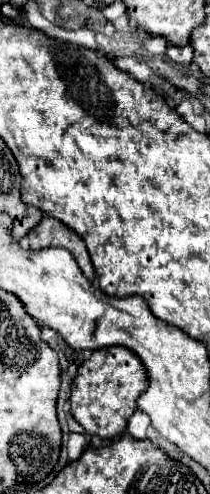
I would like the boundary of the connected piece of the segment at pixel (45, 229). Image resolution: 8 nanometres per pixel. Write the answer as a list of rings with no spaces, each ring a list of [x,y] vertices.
[[[44,215],[44,219],[38,223],[38,227],[34,227],[28,233],[30,239],[30,249],[44,249],[44,247],[64,247],[72,253],[72,257],[76,259],[80,271],[92,281],[94,279],[94,269],[88,257],[88,249],[84,245],[84,241],[66,225],[62,225],[58,219]]]

